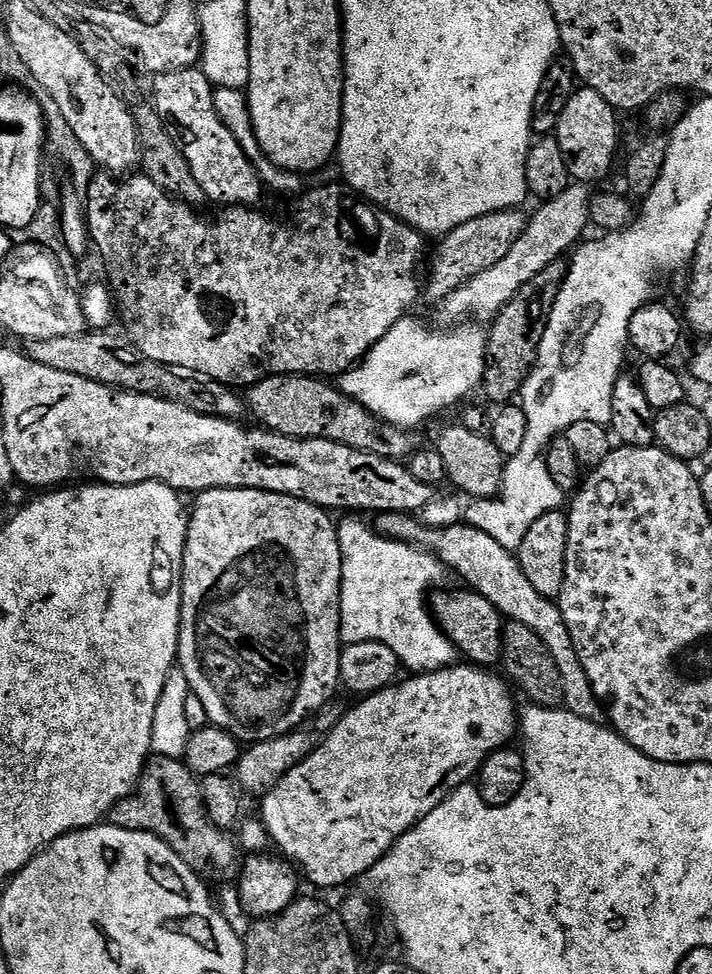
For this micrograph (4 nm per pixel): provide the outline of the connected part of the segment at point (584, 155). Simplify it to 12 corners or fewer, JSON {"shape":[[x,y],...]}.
{"shape":[[577,87],[554,133],[573,181],[608,176],[617,109]]}

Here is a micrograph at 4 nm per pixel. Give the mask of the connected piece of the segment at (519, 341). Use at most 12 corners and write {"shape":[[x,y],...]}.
{"shape":[[557,262],[534,274],[487,329],[482,392],[515,399],[540,359],[566,283]]}

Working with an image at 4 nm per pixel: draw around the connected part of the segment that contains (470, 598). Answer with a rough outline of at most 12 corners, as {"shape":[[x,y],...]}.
{"shape":[[471,590],[430,596],[430,611],[465,661],[496,666],[505,621]]}

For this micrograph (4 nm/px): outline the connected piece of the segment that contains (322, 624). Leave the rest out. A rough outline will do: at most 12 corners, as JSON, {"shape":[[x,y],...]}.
{"shape":[[195,497],[178,668],[251,746],[340,682],[338,524]]}

